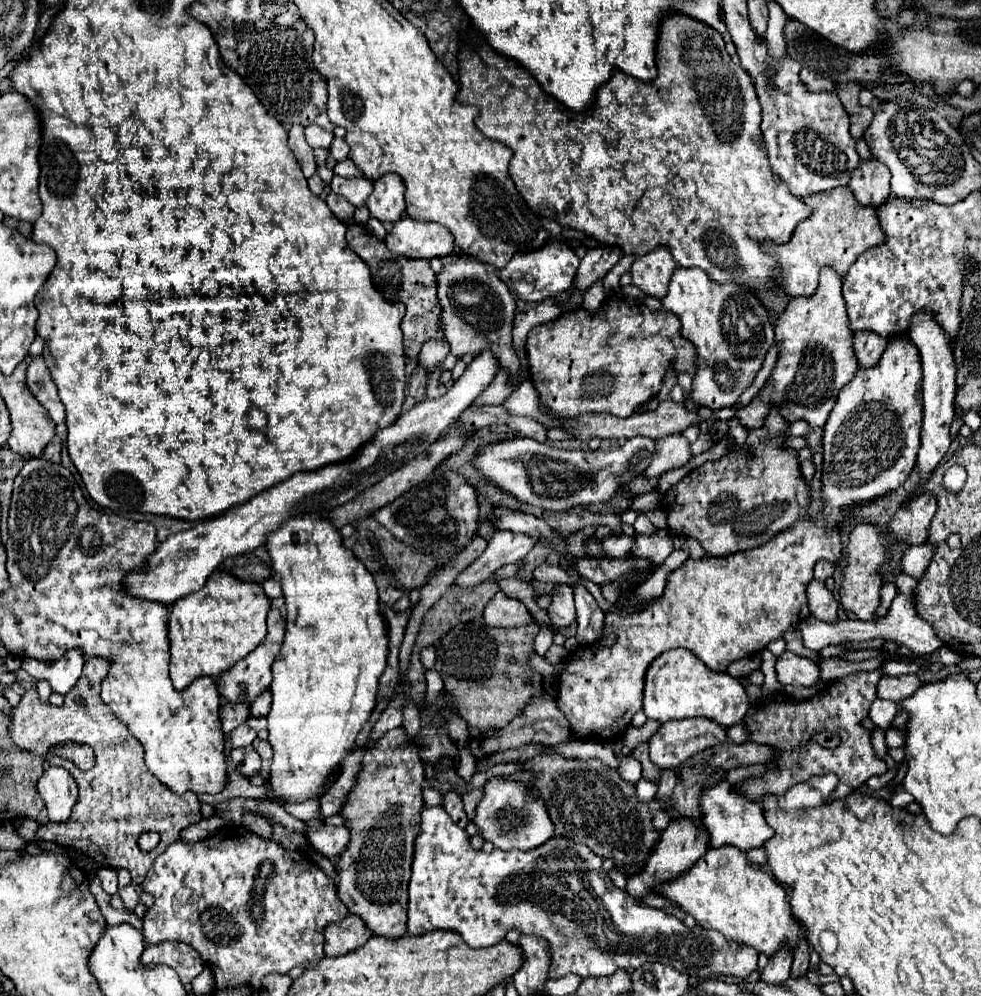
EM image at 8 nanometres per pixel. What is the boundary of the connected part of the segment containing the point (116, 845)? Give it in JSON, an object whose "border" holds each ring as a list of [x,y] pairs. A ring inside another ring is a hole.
{"border":[[[93,657],[91,661],[85,663],[83,667],[83,675],[77,681],[77,685],[65,695],[65,703],[61,707],[51,705],[51,703],[43,703],[39,701],[37,689],[29,689],[25,691],[25,695],[21,697],[19,705],[13,707],[11,711],[11,739],[15,741],[15,745],[19,749],[25,749],[29,753],[41,753],[43,757],[47,757],[49,765],[59,765],[65,767],[69,773],[73,773],[77,787],[79,787],[79,797],[75,803],[75,809],[71,811],[71,817],[63,823],[47,823],[43,827],[39,827],[37,831],[37,839],[41,841],[55,841],[57,845],[63,847],[71,847],[77,849],[85,855],[91,857],[91,861],[99,863],[99,867],[113,867],[113,869],[127,869],[133,877],[133,883],[143,883],[143,877],[147,875],[151,863],[157,859],[157,855],[161,855],[167,845],[181,841],[181,831],[199,823],[201,821],[201,803],[197,799],[195,793],[187,793],[187,795],[175,795],[171,793],[147,767],[143,761],[143,745],[139,745],[139,741],[135,741],[135,737],[131,737],[127,725],[123,725],[113,713],[111,709],[107,709],[107,705],[103,703],[103,699],[99,697],[99,689],[101,689],[101,679],[107,675],[109,669],[109,661],[103,661],[101,657]],[[77,697],[83,699],[83,705],[77,705]],[[63,743],[87,743],[89,747],[95,749],[97,755],[97,763],[93,769],[89,771],[81,771],[77,769],[73,763],[65,763],[65,759],[61,759],[59,755],[49,755],[49,749],[55,745],[63,745]],[[147,831],[159,831],[161,835],[161,843],[149,851],[143,853],[137,847],[137,837]]]}

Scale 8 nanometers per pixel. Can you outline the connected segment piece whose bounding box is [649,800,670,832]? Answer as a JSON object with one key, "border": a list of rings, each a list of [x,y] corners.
{"border":[[[653,800],[649,803],[650,812],[652,814],[652,825],[657,831],[665,830],[670,823],[670,817],[662,812],[658,806],[658,803]]]}

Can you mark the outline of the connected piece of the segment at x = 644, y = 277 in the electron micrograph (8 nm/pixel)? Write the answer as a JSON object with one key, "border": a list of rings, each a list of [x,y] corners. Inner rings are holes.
{"border":[[[657,247],[631,265],[633,285],[649,297],[663,299],[667,295],[667,285],[675,269],[677,263],[673,261],[671,251],[667,247]]]}

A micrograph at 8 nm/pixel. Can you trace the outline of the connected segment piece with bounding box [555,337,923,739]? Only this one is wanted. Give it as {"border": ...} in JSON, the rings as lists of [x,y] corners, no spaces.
{"border":[[[895,337],[889,341],[885,353],[881,355],[881,361],[871,367],[871,369],[859,369],[855,373],[855,379],[851,383],[847,383],[841,391],[839,391],[839,397],[837,397],[837,403],[825,423],[825,429],[823,429],[823,473],[821,473],[821,499],[825,503],[823,507],[823,513],[817,515],[815,519],[803,519],[803,521],[797,521],[795,525],[791,525],[791,529],[785,529],[783,533],[779,533],[775,539],[767,541],[765,545],[761,547],[755,547],[751,551],[743,551],[743,553],[735,553],[735,555],[727,555],[727,557],[703,557],[703,559],[687,559],[681,567],[677,567],[669,577],[667,577],[667,587],[665,587],[665,593],[663,597],[659,599],[651,599],[651,601],[645,601],[641,603],[643,605],[643,611],[637,613],[637,615],[619,615],[619,613],[607,613],[605,615],[605,635],[607,633],[615,633],[617,635],[617,643],[609,649],[595,649],[595,647],[583,647],[579,649],[575,655],[571,655],[565,663],[567,663],[567,669],[563,675],[559,675],[559,695],[557,695],[557,707],[565,713],[567,721],[571,723],[571,727],[579,733],[579,737],[599,737],[599,739],[607,739],[611,733],[615,733],[615,725],[619,725],[619,737],[625,733],[625,729],[629,727],[631,723],[631,717],[643,707],[643,675],[647,673],[651,661],[655,661],[661,653],[669,651],[669,649],[677,649],[677,647],[683,647],[683,649],[689,649],[691,653],[695,653],[697,659],[701,659],[709,669],[713,671],[725,671],[727,665],[731,661],[737,661],[737,659],[743,659],[745,655],[753,655],[757,651],[763,651],[767,647],[769,641],[773,639],[779,639],[789,625],[809,617],[809,605],[807,605],[807,585],[809,581],[813,579],[813,565],[819,561],[819,559],[829,559],[831,563],[839,561],[841,559],[841,549],[843,549],[843,543],[841,543],[841,537],[839,537],[839,529],[841,529],[841,523],[847,515],[853,515],[853,509],[861,503],[869,503],[869,501],[875,501],[877,497],[883,497],[895,489],[899,489],[907,475],[913,471],[915,467],[915,459],[917,459],[917,449],[919,449],[919,433],[921,433],[921,361],[919,361],[919,353],[917,353],[917,347],[911,343],[911,339],[907,337]]]}

